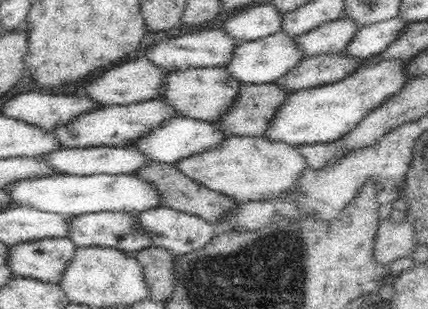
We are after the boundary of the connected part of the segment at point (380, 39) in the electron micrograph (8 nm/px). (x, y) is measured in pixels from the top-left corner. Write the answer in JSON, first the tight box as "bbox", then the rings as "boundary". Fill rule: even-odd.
{"bbox":[342,16,409,59],"boundary":[[[398,16],[383,20],[383,22],[363,25],[342,53],[365,59],[377,56],[383,53],[389,44],[396,41],[409,25],[408,20],[403,20]]]}

